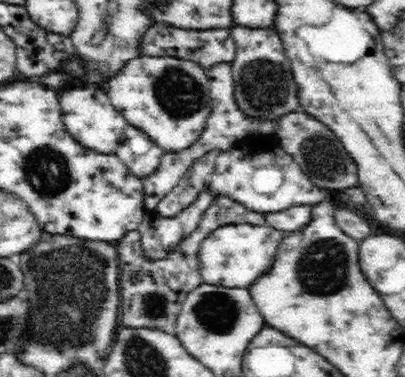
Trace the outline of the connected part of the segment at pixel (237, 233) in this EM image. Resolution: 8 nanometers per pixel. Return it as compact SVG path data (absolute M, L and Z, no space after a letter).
M227 223L214 230L203 242L199 253L203 283L248 289L257 278L269 272L271 266L275 264L275 258L279 252L277 248L281 246L283 238L289 236L289 232L283 232L273 226L265 226L265 224L267 223Z

